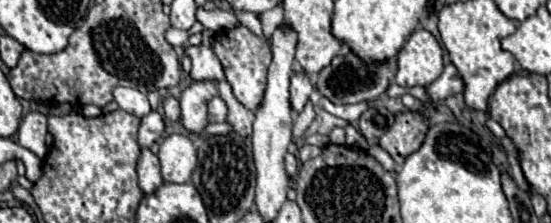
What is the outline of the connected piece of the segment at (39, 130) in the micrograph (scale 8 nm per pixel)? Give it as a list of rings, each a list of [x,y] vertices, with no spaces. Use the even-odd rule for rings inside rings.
[[[30,111],[18,129],[18,143],[32,153],[36,153],[40,159],[46,157],[48,147],[46,147],[46,121],[48,117],[42,115],[40,111]]]

